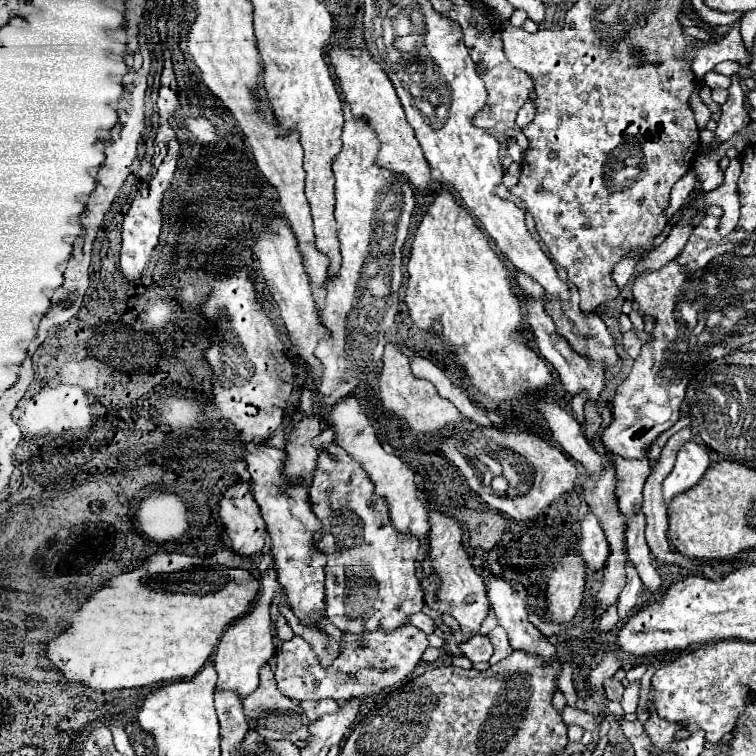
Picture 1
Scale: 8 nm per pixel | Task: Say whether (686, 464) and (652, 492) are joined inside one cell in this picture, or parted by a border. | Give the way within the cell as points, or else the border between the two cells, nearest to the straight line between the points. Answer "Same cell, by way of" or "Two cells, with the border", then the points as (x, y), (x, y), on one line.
Two cells, with the border (668, 504), (665, 501), (662, 490), (664, 480), (673, 470), (679, 449), (685, 443), (695, 439)

